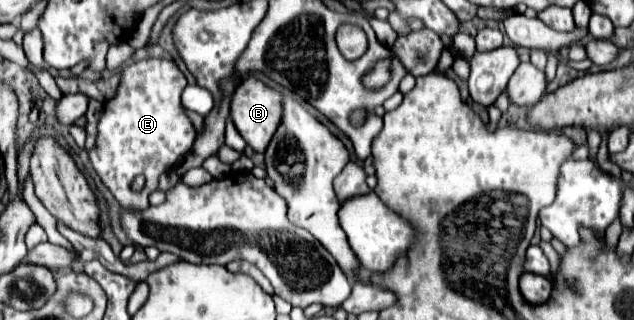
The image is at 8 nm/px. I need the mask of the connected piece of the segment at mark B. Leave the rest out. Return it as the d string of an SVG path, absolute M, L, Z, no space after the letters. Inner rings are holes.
M247 77L241 81L241 85L235 89L231 99L231 119L241 133L241 137L247 141L249 147L257 153L265 153L271 137L275 135L275 129L279 127L279 117L283 117L283 103L281 93L265 85L263 81L255 77Z

